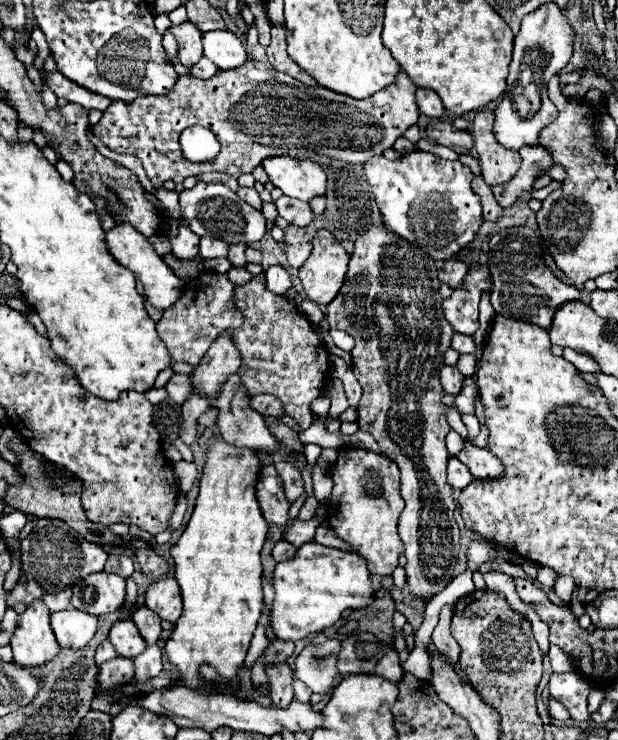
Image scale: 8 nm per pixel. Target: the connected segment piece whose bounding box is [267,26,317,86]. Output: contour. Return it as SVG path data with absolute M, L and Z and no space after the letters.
M271 26L271 44L267 48L267 58L271 68L285 72L293 78L297 78L299 82L307 84L307 86L317 86L317 82L305 74L289 56L287 56L287 48L285 48L285 28L283 26Z

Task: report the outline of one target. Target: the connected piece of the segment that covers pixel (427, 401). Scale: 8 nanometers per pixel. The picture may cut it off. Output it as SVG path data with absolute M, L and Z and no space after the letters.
M379 224L371 226L355 240L355 252L351 254L345 282L335 300L327 306L329 328L343 330L355 338L351 368L363 388L363 396L357 406L359 430L373 434L383 454L393 458L401 470L401 498L405 500L405 510L399 518L399 536L405 546L403 554L407 556L407 588L411 598L419 602L427 602L445 590L453 578L453 566L459 554L459 528L451 496L453 490L447 484L445 472L449 460L445 436L451 426L447 422L447 408L443 404L445 392L439 380L443 354L451 346L453 328L449 328L443 316L439 284L435 260L395 232L389 232L385 224Z

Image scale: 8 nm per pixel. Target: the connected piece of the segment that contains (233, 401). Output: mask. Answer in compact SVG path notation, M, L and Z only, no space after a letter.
M237 374L229 376L229 380L225 380L225 386L221 386L217 398L211 402L213 408L217 408L217 426L221 436L235 446L247 446L247 448L257 448L257 450L269 450L275 452L277 450L277 440L269 434L263 416L259 412L253 412L253 408L249 408L249 394L245 394L245 384L241 384L241 378Z

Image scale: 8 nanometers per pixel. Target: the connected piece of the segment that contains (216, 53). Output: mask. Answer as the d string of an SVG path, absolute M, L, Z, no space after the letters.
M211 30L203 34L205 56L213 60L219 70L231 70L247 60L243 42L229 30Z

